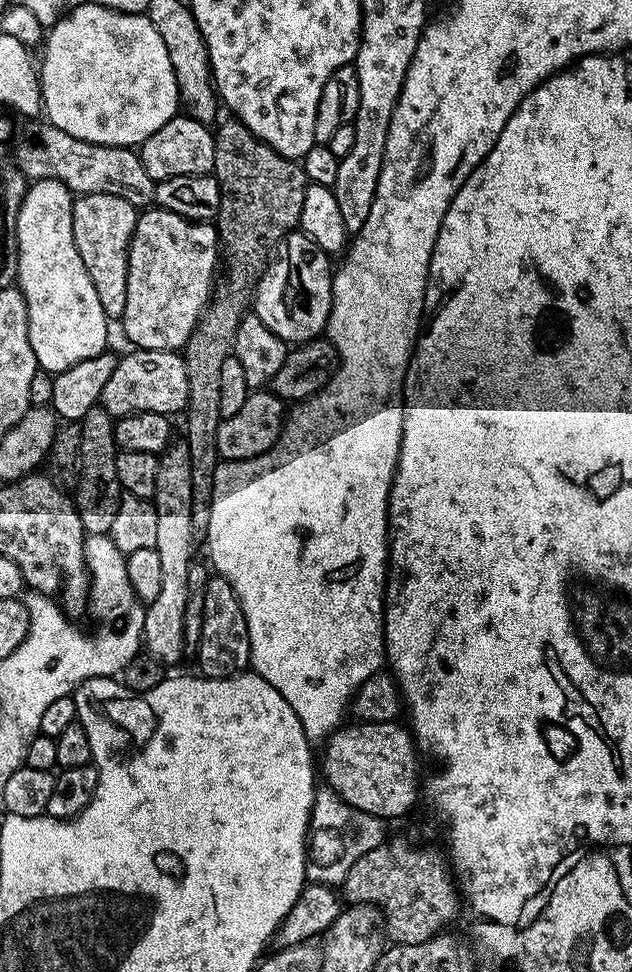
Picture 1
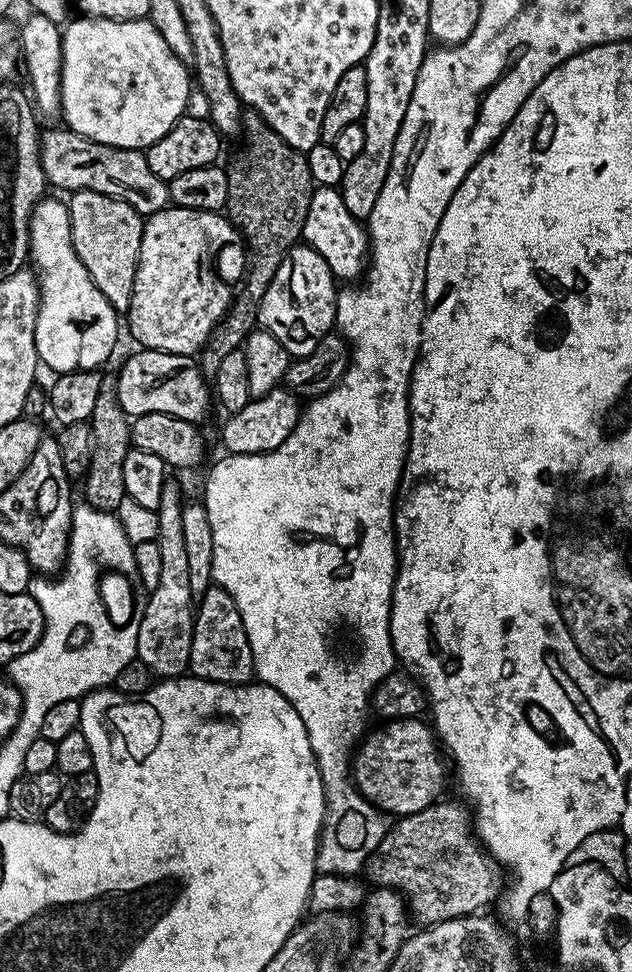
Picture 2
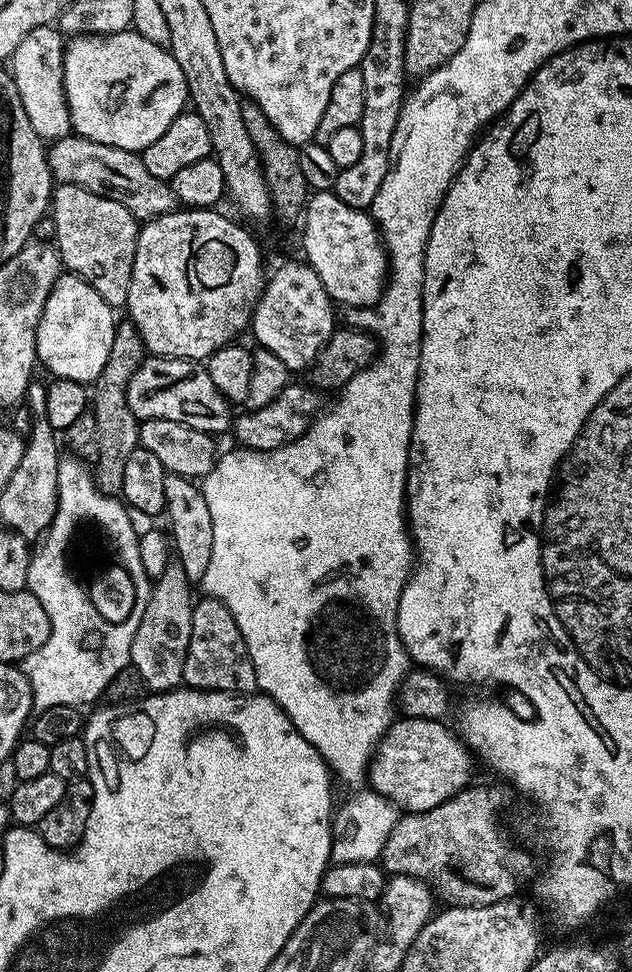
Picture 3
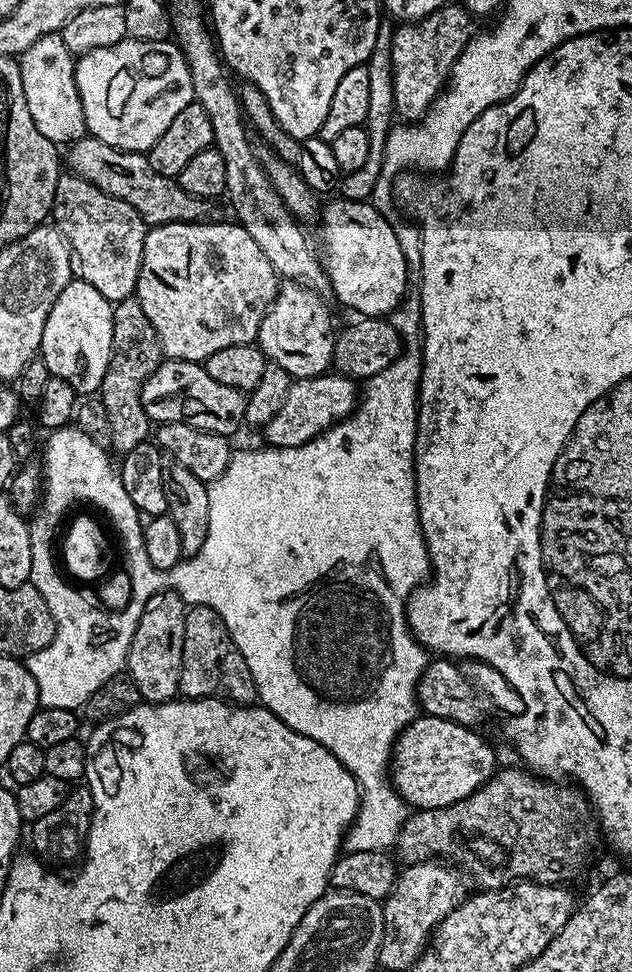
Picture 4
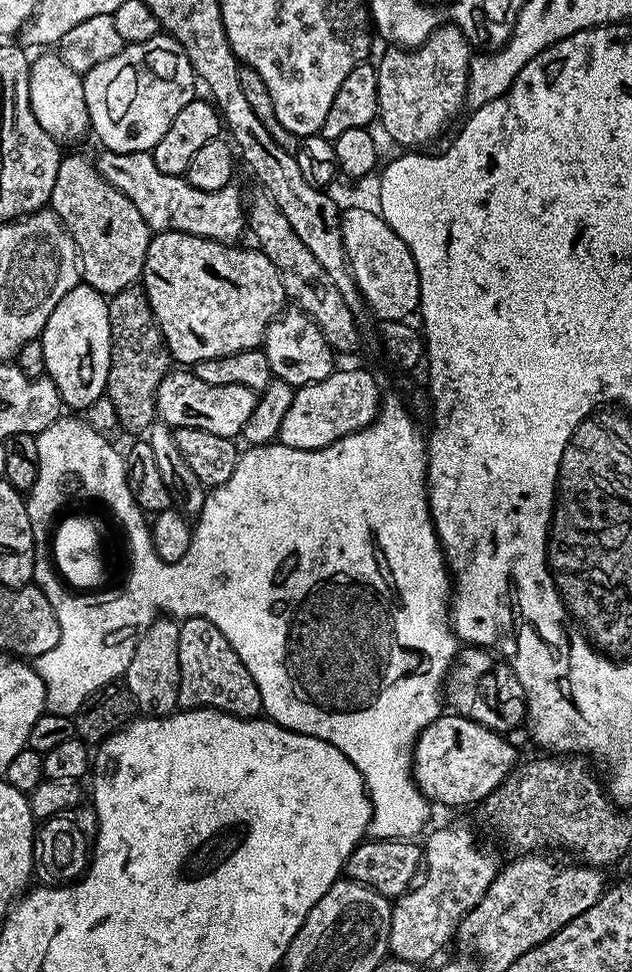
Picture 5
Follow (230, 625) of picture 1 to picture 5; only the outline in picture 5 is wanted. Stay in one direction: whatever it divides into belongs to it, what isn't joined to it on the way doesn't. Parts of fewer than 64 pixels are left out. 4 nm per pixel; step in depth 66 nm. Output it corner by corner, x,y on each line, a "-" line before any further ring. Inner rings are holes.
190,616
179,621
178,634
178,705
181,709
217,708
232,716
256,718
264,711
262,694
250,678
250,670
238,658
234,646
226,642
226,634
201,616

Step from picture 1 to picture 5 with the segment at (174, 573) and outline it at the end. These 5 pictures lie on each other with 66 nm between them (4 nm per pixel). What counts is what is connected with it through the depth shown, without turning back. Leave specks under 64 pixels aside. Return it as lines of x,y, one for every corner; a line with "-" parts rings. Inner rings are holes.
158,618
139,636
126,673
126,687
133,705
144,716
171,716
178,708
178,634
180,625
172,618

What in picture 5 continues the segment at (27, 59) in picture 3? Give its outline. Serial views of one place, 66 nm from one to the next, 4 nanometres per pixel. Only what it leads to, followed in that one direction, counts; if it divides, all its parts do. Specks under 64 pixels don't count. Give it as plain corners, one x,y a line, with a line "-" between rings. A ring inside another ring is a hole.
50,53
37,55
40,57
35,57
29,65
31,112
46,134
57,143
66,144
80,139
91,129
84,80
81,73
70,69
66,62
62,62
59,53

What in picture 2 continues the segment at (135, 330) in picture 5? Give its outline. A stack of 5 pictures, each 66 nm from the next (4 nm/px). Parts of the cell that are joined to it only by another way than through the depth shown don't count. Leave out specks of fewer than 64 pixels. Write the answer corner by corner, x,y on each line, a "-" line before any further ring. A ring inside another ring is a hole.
105,378
98,399
94,402
94,414
90,421
92,436
92,453
89,466
82,477
82,484
88,492
96,492
100,500
94,506
103,512
115,513
118,505
124,501
124,487
122,486
122,465
128,449
132,447
130,438
130,418
122,410
116,397
116,381

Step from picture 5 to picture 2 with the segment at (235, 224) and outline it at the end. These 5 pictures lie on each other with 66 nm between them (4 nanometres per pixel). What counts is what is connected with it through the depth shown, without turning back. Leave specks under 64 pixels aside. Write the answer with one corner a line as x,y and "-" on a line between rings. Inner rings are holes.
67,126
52,128
40,136
40,162
44,171
45,181
56,188
65,188
65,193
78,191
97,191
98,194
109,195
110,198
121,199
129,203
144,218
169,207
168,181
158,178
154,170
150,170
147,155
138,148
119,148
106,146
102,142
94,142
90,138
80,136

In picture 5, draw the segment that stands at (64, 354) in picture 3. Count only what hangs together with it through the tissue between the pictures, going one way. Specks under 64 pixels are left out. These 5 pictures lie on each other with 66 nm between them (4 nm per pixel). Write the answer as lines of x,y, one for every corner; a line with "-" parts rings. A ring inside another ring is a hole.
79,283
54,306
39,340
46,350
46,375
58,386
61,401
72,408
85,410
108,387
112,327
108,317
108,300
86,283

